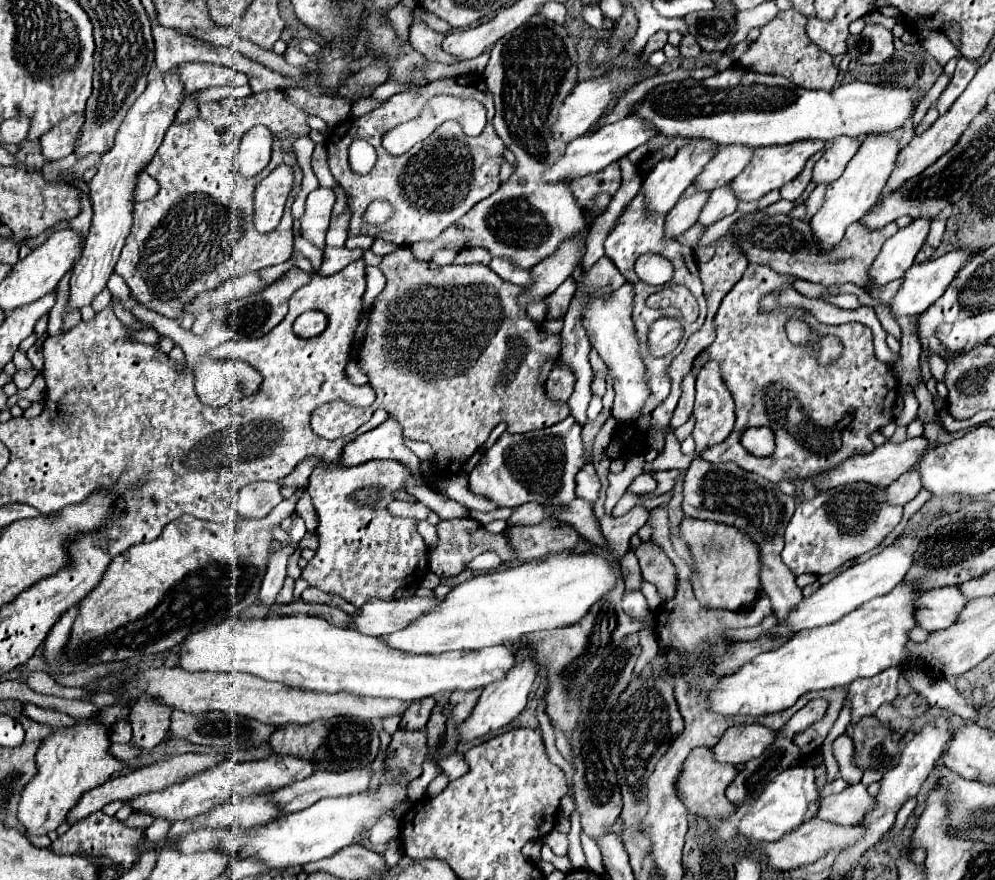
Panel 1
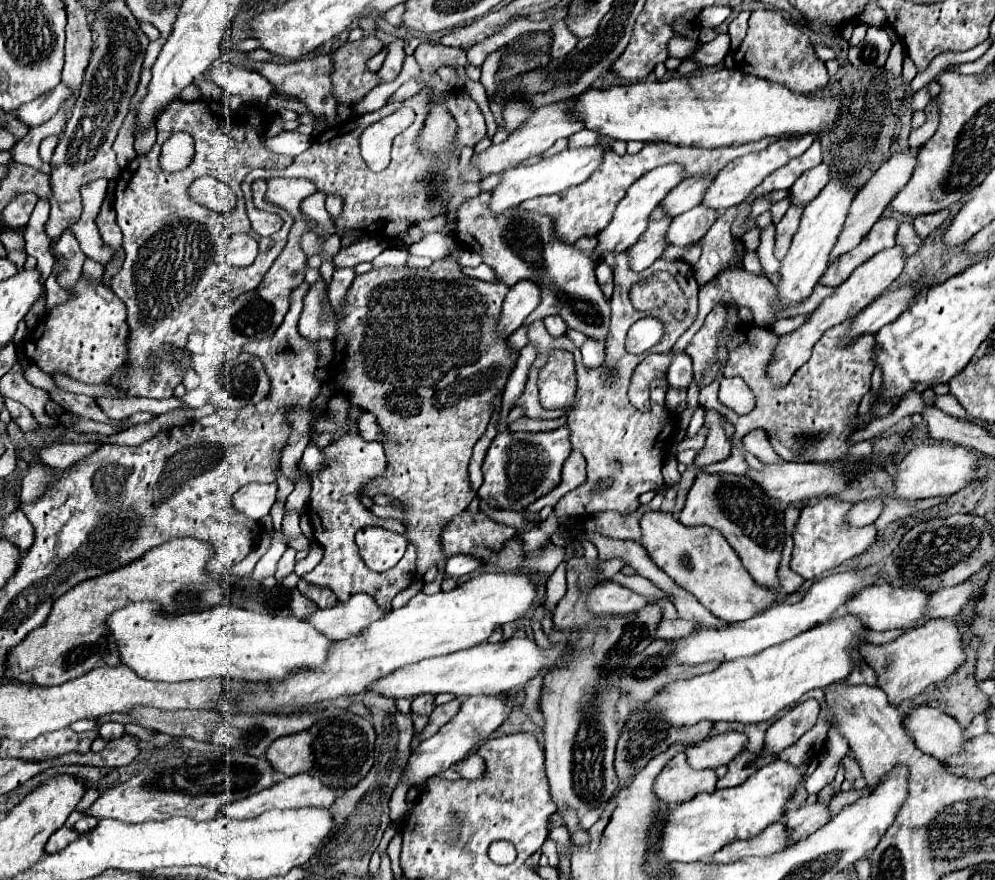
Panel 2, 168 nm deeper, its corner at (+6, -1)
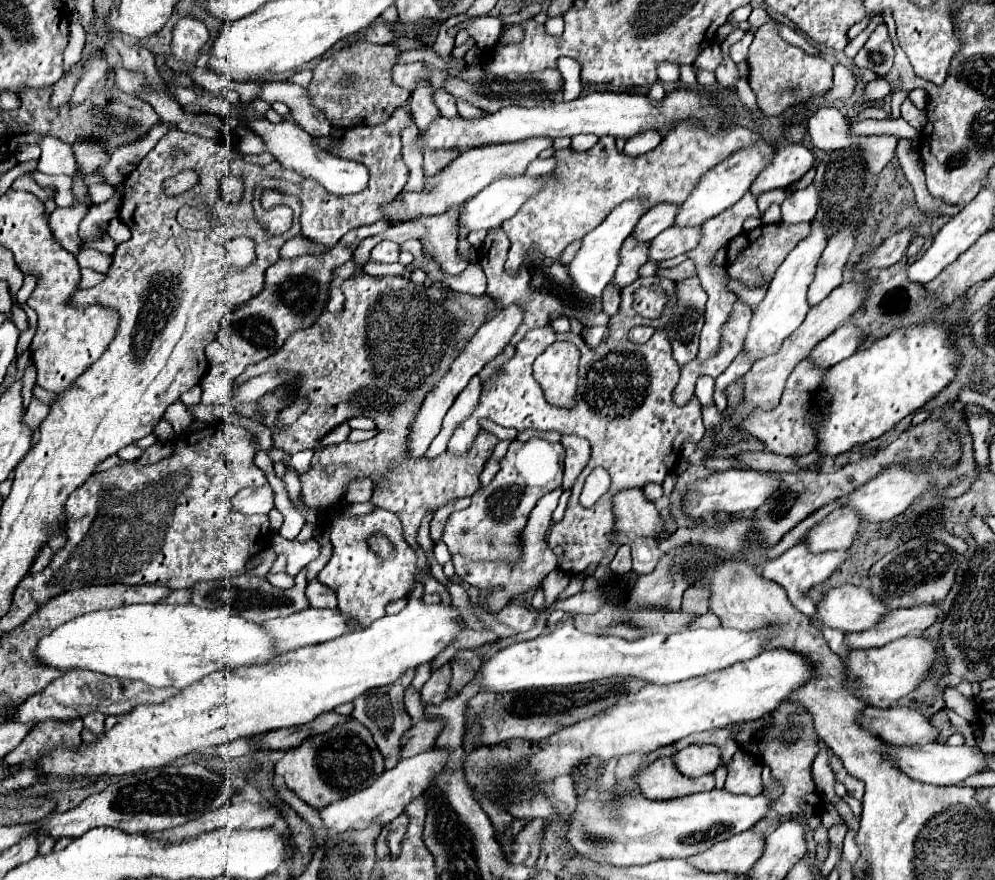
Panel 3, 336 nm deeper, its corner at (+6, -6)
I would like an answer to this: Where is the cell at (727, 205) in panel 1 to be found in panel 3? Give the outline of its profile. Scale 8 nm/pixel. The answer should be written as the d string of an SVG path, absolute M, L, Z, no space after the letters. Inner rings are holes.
M671 226L663 230L659 236L651 240L649 258L651 260L667 260L679 254L685 254L697 246L697 238L701 236L701 226Z

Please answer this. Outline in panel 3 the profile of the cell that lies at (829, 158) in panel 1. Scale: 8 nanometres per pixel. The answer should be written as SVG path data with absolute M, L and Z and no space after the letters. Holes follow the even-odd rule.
M815 184L803 188L803 190L797 190L797 192L791 192L785 202L781 204L781 216L783 216L783 222L811 222L813 216L817 214L817 208L819 208L819 190Z

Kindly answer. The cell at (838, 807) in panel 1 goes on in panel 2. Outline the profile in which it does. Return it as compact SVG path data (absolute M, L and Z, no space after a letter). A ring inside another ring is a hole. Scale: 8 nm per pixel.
M821 803L803 805L803 807L787 811L783 815L783 823L789 831L789 843L809 837L811 833L821 829L827 821L829 821L829 807L821 805Z

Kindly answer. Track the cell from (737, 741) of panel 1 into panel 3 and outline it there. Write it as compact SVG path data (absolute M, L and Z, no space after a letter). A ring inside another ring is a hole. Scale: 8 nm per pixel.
M687 746L679 750L675 756L675 766L679 768L681 774L689 778L699 778L703 774L711 774L721 766L721 752L717 746Z

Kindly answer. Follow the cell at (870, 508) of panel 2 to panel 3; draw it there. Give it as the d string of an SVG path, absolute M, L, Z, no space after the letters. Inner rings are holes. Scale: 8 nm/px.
M841 506L833 510L823 522L815 524L809 534L805 536L809 548L813 552L827 552L827 550L847 550L849 544L853 544L853 538L857 536L861 528L861 518L849 510L849 506Z

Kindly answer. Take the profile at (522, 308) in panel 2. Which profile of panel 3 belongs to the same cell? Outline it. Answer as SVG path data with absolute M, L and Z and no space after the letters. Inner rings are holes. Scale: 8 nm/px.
M507 306L505 310L499 310L491 320L487 320L481 330L477 330L477 334L469 340L467 348L463 350L463 354L453 362L449 374L445 374L445 378L425 396L423 406L417 414L417 418L411 424L411 434L409 434L409 450L411 456L423 456L429 448L429 444L433 442L433 438L439 434L441 428L441 420L445 416L445 412L451 408L455 396L467 386L467 382L481 372L481 368L491 362L493 358L497 358L503 348L509 344L509 340L513 338L513 334L517 332L517 328L521 326L521 306Z

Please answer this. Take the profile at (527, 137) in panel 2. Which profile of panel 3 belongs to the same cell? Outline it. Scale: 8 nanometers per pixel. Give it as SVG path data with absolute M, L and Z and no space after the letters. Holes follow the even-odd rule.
M525 138L521 142L507 142L505 146L481 146L473 150L461 152L445 170L441 170L437 176L427 178L425 188L415 194L405 194L403 202L393 200L385 208L385 220L407 220L407 218L419 218L419 216L431 216L445 212L451 206L463 204L467 198L473 198L473 194L481 192L489 182L503 178L503 176L513 176L513 174L523 174L527 166L539 156L539 152L547 150L553 146L553 138Z

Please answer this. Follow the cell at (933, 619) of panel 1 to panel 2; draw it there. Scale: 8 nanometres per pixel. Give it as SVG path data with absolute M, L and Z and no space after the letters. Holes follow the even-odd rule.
M877 583L877 585L869 585L859 589L847 603L845 609L849 615L855 615L863 627L873 629L873 631L885 631L885 629L911 629L915 627L923 613L925 613L925 601L927 601L927 593L921 589L897 589L885 583Z

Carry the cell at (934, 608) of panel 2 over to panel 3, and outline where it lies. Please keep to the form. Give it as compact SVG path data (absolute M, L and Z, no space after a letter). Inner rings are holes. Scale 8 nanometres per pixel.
M925 604L925 606L893 610L875 628L865 630L865 632L847 634L845 640L851 650L885 646L903 636L913 636L913 634L921 636L929 626L933 626L939 620L939 616L941 616L939 604Z

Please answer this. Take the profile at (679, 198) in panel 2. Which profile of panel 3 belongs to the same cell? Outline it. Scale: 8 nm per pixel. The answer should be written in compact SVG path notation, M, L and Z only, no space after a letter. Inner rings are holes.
M661 202L661 204L653 206L649 212L645 212L641 216L639 224L633 230L633 236L643 240L643 242L651 240L659 232L663 232L665 228L675 224L677 210L679 210L679 204L669 204L669 202Z

